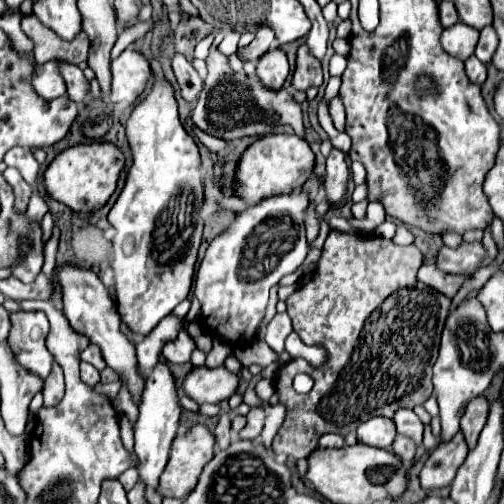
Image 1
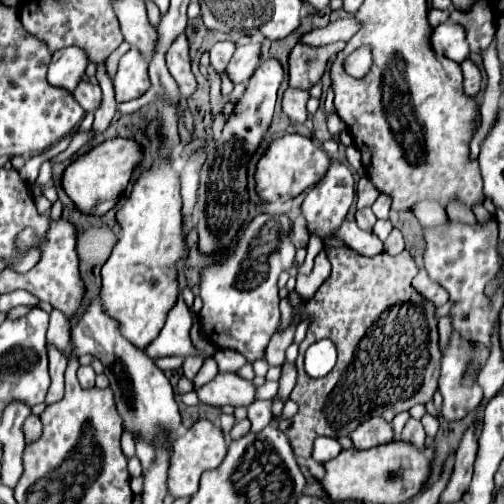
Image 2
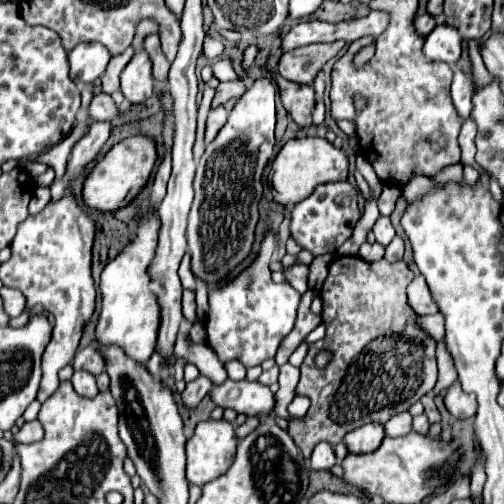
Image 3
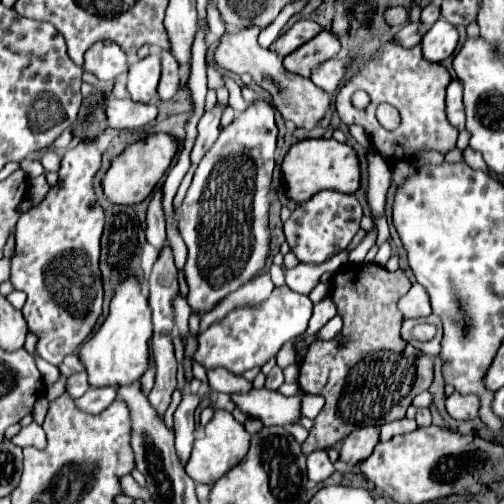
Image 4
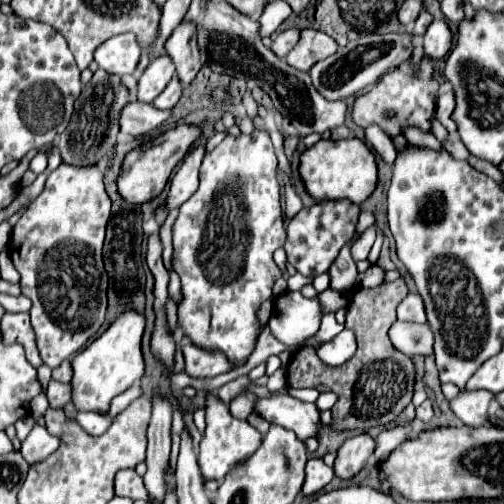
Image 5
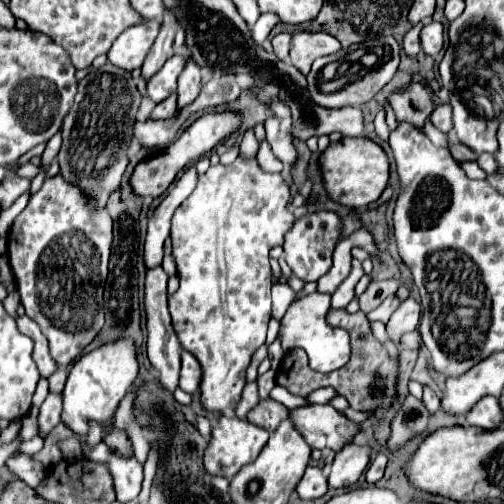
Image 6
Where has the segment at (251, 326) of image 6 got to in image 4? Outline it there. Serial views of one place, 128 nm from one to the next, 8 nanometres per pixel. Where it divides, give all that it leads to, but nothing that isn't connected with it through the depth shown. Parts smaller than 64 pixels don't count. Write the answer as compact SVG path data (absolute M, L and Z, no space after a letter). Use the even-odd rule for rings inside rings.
M266 100L252 102L232 124L224 126L218 140L200 160L194 180L186 192L182 204L180 234L188 246L188 260L184 266L184 276L190 286L188 304L194 312L204 312L226 294L238 290L250 278L254 278L270 254L270 230L268 230L268 192L274 170L274 150L276 150L278 128L274 124L274 108Z

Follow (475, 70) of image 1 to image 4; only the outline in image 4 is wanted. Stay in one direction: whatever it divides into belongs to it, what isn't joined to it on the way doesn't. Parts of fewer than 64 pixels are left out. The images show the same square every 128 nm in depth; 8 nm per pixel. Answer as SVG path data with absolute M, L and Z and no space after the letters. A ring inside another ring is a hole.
M454 78L448 86L448 94L446 94L446 112L448 112L448 120L452 126L456 126L458 130L464 130L464 104L462 104L462 82L458 78Z

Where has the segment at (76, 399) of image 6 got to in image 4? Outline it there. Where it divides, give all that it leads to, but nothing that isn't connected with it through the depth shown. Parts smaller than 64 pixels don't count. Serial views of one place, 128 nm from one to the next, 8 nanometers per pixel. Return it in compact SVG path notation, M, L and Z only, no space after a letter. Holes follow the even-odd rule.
M126 276L114 290L110 300L108 316L104 318L98 332L82 344L80 358L88 372L88 382L94 388L132 384L132 380L140 380L144 370L148 368L148 352L152 338L152 322L148 298L142 294L142 286L136 276Z

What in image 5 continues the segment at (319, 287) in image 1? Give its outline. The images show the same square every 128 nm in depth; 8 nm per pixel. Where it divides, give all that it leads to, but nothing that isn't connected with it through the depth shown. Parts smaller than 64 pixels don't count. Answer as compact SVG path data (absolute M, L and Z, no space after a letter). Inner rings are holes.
M402 278L382 282L376 288L354 288L346 310L346 328L356 334L358 350L348 362L328 366L321 362L312 346L304 346L292 354L286 370L288 386L338 394L338 402L332 406L332 430L368 430L386 426L412 402L416 380L414 362L410 356L396 350L388 336L390 326L396 322L396 306L406 294L408 286Z

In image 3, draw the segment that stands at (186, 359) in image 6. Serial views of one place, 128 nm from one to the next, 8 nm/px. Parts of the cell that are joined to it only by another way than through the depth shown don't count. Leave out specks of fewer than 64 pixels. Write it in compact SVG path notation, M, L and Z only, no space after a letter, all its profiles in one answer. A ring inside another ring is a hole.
M268 228L254 262L228 284L208 292L210 308L206 314L206 342L218 354L220 362L240 360L246 368L260 366L266 358L274 358L280 342L294 328L300 294L288 284L272 282L270 258L276 250L278 238Z

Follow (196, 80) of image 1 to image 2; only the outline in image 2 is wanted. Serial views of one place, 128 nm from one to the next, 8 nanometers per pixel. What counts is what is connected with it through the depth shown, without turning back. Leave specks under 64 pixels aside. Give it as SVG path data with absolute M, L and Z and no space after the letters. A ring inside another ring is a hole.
M182 34L180 40L176 40L168 54L166 54L166 62L168 62L168 70L172 74L172 78L176 80L182 98L188 98L196 92L196 78L190 70L190 58L188 58L188 40Z

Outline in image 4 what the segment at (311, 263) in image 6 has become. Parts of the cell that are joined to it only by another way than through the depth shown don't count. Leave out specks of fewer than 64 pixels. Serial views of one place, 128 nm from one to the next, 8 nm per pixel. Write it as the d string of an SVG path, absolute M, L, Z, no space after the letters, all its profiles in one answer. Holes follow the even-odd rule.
M322 190L310 200L298 204L298 208L290 214L284 224L286 242L290 250L298 256L300 262L326 262L340 250L344 250L354 234L360 230L362 206L354 194L342 194L334 190Z

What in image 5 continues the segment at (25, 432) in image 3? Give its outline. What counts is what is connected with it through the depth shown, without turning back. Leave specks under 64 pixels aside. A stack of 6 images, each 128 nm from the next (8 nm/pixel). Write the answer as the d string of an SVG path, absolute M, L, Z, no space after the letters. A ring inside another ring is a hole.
M36 424L32 428L32 432L26 436L26 440L22 442L20 452L22 452L22 456L26 458L28 464L34 464L34 462L48 458L58 446L60 446L60 440L50 436L44 426Z

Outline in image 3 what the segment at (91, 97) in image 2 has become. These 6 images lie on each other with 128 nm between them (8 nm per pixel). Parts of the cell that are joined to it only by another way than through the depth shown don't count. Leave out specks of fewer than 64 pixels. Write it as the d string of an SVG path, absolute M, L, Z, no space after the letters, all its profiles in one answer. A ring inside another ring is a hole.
M104 92L94 94L90 100L90 106L88 106L88 114L92 120L112 120L116 114L114 100Z

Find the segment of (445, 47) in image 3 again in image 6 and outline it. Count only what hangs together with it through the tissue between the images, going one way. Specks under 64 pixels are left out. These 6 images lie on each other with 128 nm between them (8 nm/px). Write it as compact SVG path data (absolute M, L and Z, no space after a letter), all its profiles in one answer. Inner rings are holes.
M434 20L428 22L422 28L420 38L422 38L422 50L430 56L436 56L444 46L444 28L442 28L442 24L434 22Z

